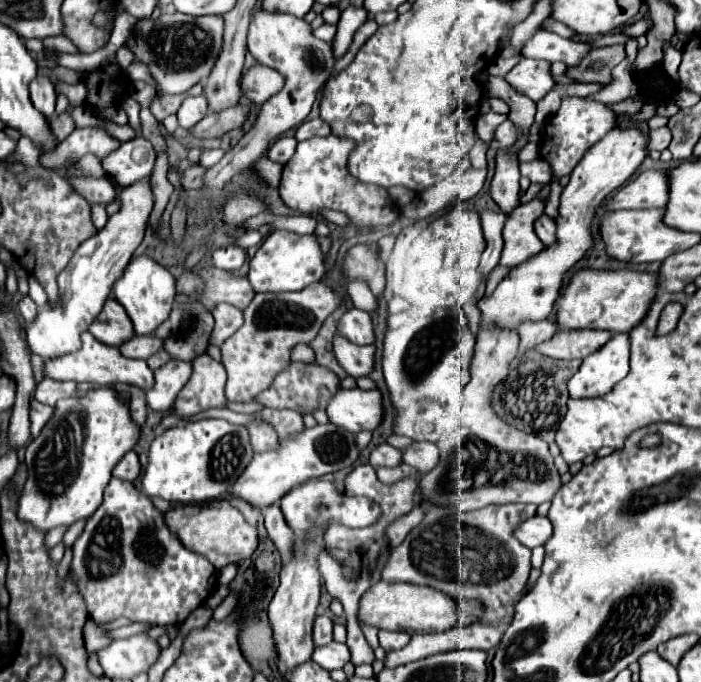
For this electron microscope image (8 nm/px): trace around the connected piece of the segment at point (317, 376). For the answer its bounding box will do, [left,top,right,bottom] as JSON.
[256,363,340,413]

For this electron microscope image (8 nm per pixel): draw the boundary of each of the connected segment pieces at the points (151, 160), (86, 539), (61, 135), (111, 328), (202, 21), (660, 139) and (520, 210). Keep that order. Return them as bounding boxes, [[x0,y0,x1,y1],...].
[[102,137,156,187],[70,479,216,625],[50,115,74,141],[88,299,134,347],[124,13,224,95],[648,127,670,151],[498,201,544,267]]

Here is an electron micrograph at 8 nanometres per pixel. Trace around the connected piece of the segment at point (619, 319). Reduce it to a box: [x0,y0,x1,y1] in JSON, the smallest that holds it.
[558,269,660,333]

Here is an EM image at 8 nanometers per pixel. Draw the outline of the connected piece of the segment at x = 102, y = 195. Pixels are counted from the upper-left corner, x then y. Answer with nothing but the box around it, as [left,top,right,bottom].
[70,177,116,203]

